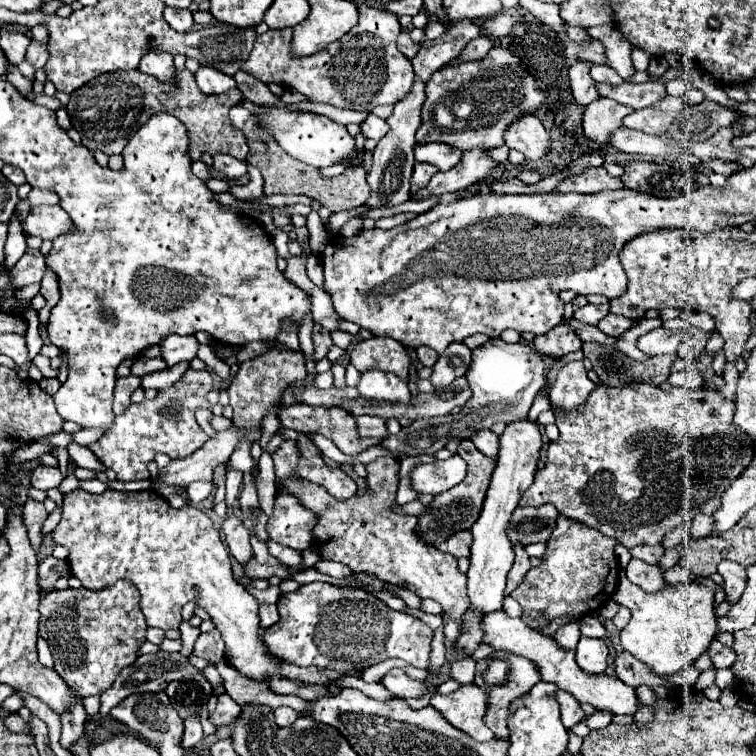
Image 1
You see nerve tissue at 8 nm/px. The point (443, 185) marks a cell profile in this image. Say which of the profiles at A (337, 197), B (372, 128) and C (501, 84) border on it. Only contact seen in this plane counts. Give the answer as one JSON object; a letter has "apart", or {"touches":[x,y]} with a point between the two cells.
{"A":"apart","B":"apart","C":{"touches":[475,147]}}

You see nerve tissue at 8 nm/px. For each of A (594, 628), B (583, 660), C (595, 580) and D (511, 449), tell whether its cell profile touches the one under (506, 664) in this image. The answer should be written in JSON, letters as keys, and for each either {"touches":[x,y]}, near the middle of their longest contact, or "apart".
{"A":"apart","B":"apart","C":"apart","D":{"touches":[474,673]}}

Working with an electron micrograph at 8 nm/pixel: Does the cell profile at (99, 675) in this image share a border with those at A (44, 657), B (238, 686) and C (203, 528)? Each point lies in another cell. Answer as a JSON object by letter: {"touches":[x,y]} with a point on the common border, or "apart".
{"A":{"touches":[49,649]},"B":"apart","C":{"touches":[133,586]}}

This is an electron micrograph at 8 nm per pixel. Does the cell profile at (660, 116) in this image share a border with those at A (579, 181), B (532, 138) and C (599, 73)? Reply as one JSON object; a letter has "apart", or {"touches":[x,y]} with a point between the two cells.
{"A":"apart","B":"apart","C":"apart"}

